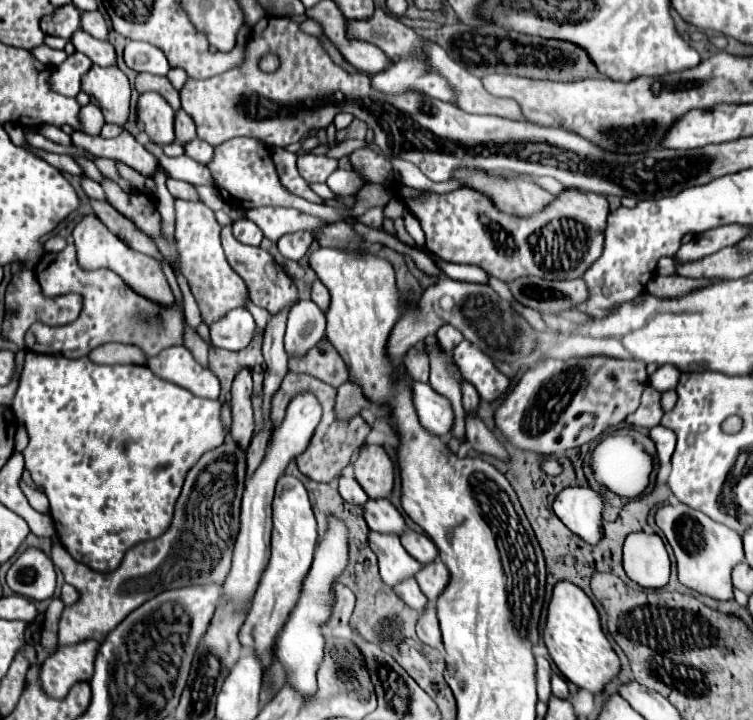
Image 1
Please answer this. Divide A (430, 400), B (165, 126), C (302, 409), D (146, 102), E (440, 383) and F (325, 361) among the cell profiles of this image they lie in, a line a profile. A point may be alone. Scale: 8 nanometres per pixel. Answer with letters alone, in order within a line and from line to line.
A
B D
C
E
F

